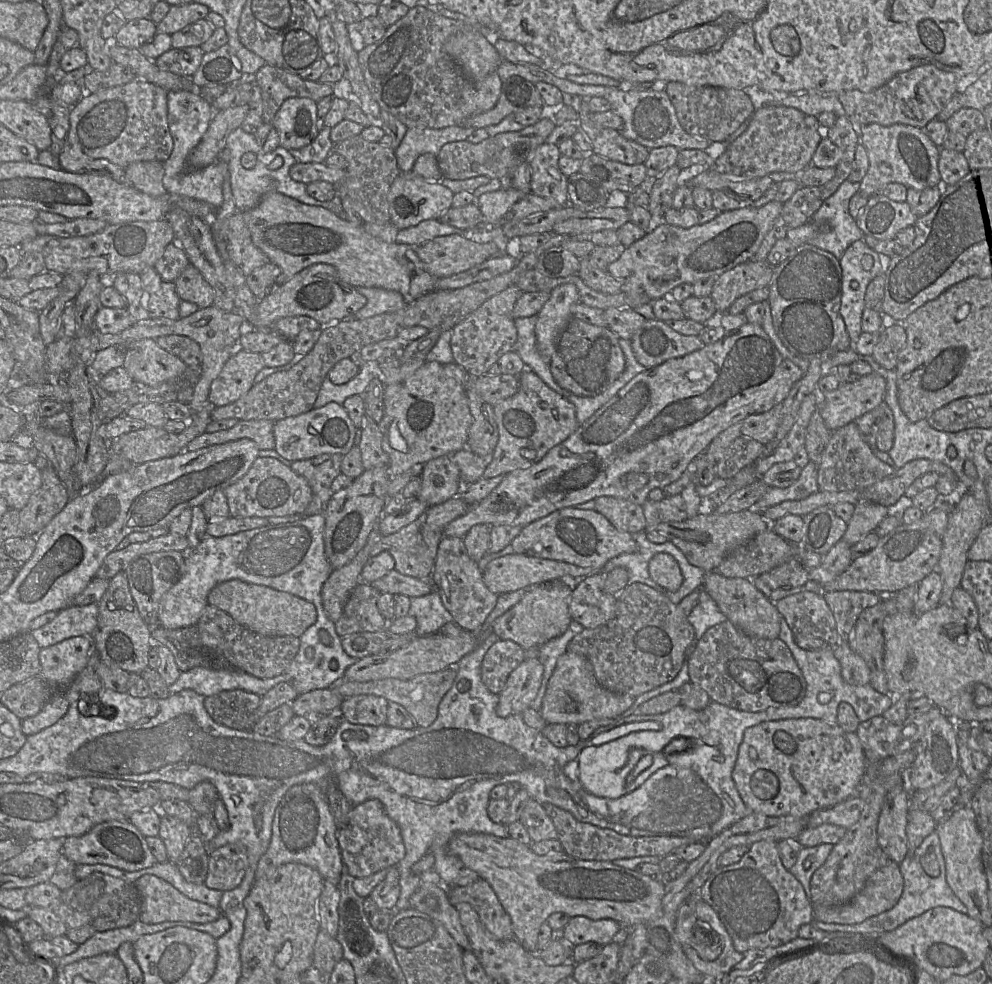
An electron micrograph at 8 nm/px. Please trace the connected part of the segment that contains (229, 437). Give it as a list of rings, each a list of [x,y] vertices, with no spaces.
[[[267,419],[238,420],[237,424],[230,429],[213,433],[204,432],[196,436],[187,444],[185,451],[196,451],[212,445],[244,438],[254,441],[259,450],[271,450],[275,447],[273,433],[275,422]]]

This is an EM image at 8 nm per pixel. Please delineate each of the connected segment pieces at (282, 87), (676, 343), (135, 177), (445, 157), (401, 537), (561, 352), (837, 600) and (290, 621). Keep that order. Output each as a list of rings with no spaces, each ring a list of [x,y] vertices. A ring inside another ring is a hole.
[[[266,64],[255,74],[263,99],[263,122],[271,123],[288,98],[310,98],[315,102],[333,95],[333,84],[308,81],[300,75]]]
[[[646,319],[630,339],[636,360],[646,369],[705,347],[698,336],[680,334],[658,319]]]
[[[137,161],[127,165],[124,170],[132,186],[137,190],[152,197],[168,193],[163,185],[163,162]]]
[[[550,114],[533,125],[526,126],[520,131],[504,132],[488,137],[478,144],[468,140],[445,144],[437,155],[438,167],[442,177],[450,180],[466,180],[477,176],[487,176],[489,179],[501,179],[510,169],[515,169],[521,163],[527,162],[535,150],[543,143],[555,128]]]
[[[455,496],[444,503],[429,507],[414,522],[399,531],[381,536],[370,551],[370,557],[381,552],[389,552],[395,561],[395,570],[401,574],[418,579],[430,579],[436,561],[438,546],[444,537],[444,528],[452,520],[464,515],[471,505],[459,496]]]
[[[572,317],[550,361],[555,381],[576,396],[594,397],[603,393],[622,375],[626,367],[619,339],[607,326],[595,326]]]
[[[827,591],[823,598],[833,614],[840,641],[847,643],[860,613],[881,601],[879,594],[864,591]]]
[[[237,579],[218,583],[209,592],[207,601],[209,605],[228,613],[239,624],[263,636],[300,638],[317,619],[313,603],[287,592]]]

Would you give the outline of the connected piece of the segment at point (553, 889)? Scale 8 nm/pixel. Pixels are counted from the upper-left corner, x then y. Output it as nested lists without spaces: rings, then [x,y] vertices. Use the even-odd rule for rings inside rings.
[[[457,833],[448,843],[448,852],[457,856],[465,868],[478,873],[496,893],[501,905],[512,921],[514,938],[529,952],[538,954],[538,936],[541,925],[555,913],[562,912],[570,917],[584,916],[591,920],[612,919],[622,927],[622,934],[614,941],[625,943],[625,933],[638,924],[647,924],[661,915],[665,883],[659,877],[641,874],[636,869],[627,869],[611,861],[582,860],[565,851],[538,855],[531,845],[511,837],[501,838],[484,833]]]

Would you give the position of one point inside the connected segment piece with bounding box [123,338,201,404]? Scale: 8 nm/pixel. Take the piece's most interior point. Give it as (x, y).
(145, 361)

